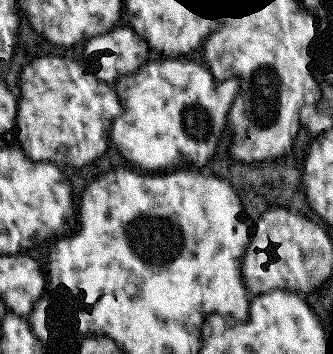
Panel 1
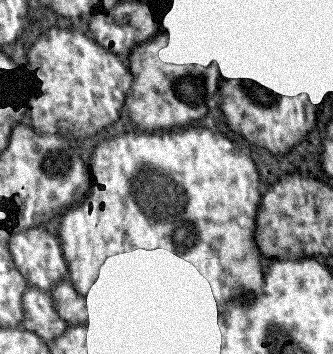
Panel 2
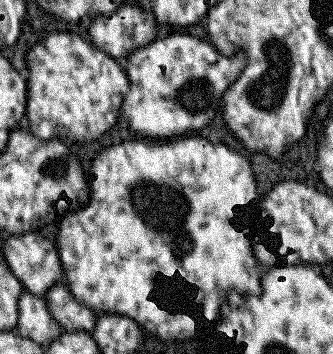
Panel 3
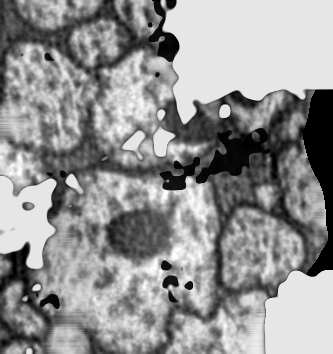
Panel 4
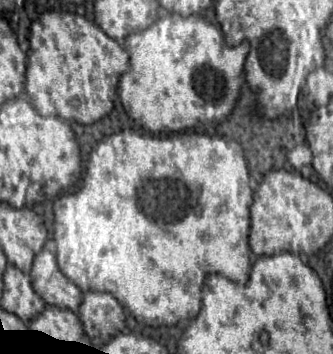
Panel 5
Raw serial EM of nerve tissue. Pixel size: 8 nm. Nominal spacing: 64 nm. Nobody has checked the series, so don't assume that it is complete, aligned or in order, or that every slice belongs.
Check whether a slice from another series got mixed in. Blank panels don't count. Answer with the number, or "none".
none

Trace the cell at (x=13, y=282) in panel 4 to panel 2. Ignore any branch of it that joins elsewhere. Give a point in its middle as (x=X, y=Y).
(x=76, y=310)

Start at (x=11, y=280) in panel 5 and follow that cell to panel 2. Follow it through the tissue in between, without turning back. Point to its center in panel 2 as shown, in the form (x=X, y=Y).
(x=39, y=316)

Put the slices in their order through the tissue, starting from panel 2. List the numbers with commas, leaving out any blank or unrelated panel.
2, 3, 1, 5, 4

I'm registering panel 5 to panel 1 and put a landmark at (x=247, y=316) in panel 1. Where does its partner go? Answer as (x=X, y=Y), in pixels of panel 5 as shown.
(x=249, y=279)

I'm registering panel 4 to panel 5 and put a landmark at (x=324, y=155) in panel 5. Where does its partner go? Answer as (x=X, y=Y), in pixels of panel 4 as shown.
(x=295, y=192)

